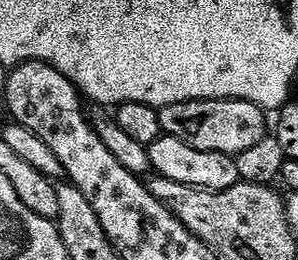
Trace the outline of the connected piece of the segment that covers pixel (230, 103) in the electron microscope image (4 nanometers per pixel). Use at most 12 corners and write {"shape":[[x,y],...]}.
{"shape":[[239,98],[159,110],[164,134],[229,155],[268,137],[268,115]]}

